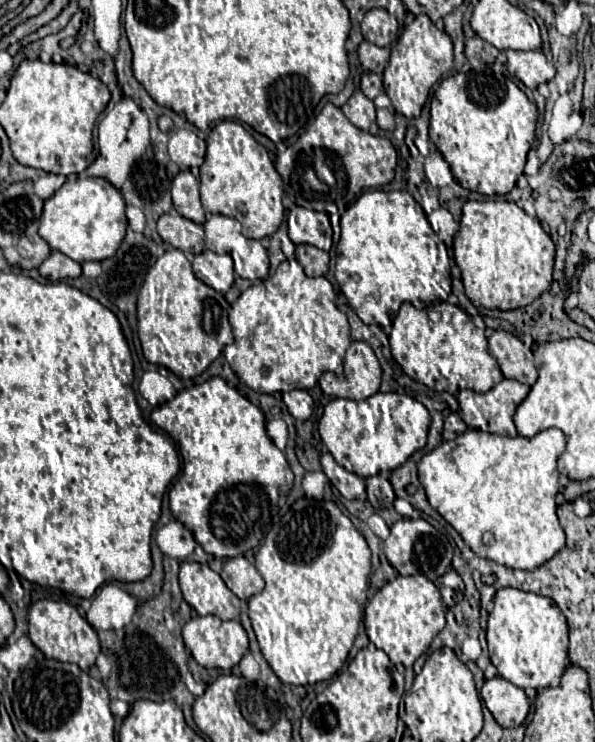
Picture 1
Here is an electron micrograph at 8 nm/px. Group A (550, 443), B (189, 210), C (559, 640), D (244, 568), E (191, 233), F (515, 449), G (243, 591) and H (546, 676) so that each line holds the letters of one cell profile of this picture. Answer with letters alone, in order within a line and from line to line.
A F
B
C H
D G
E

